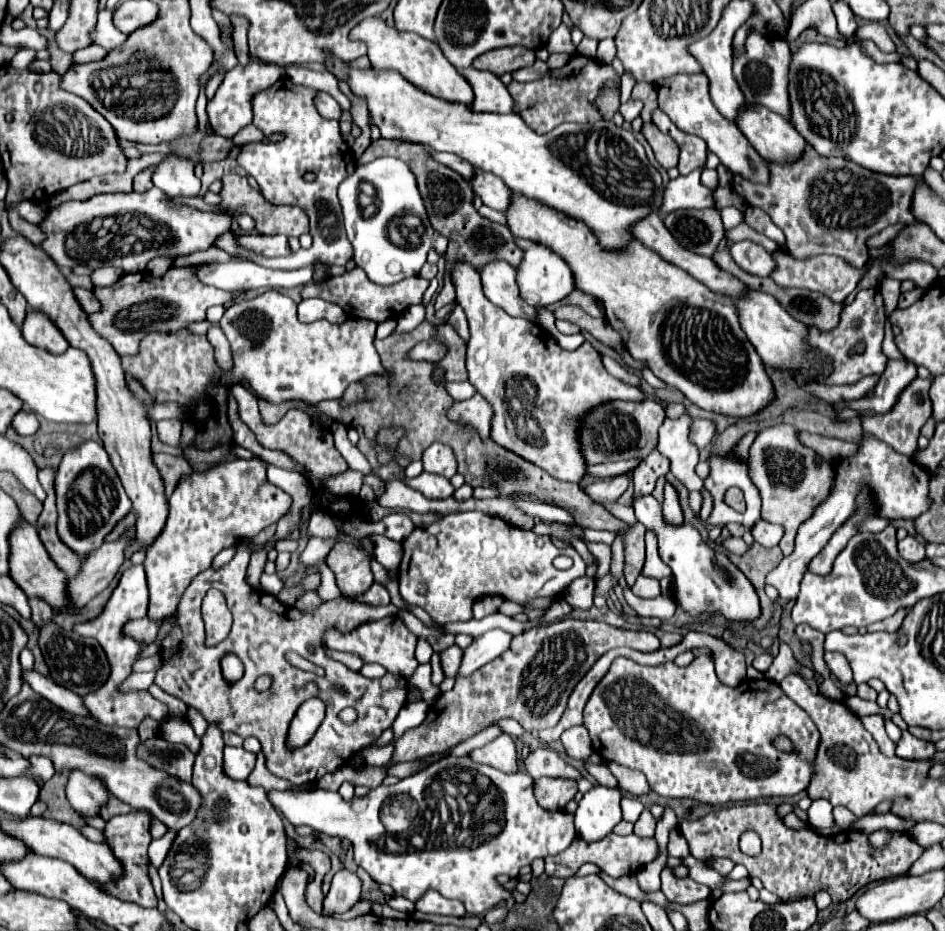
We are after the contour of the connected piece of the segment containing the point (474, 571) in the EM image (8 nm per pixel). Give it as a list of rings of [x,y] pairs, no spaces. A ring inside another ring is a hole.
[[[461,512],[461,514],[443,516],[441,520],[425,528],[415,528],[409,534],[409,538],[403,540],[403,562],[399,568],[399,586],[405,602],[427,610],[437,624],[451,624],[451,622],[471,620],[473,602],[479,596],[497,594],[515,604],[527,604],[533,598],[561,598],[565,588],[575,578],[581,578],[581,576],[585,576],[585,562],[575,548],[557,548],[549,536],[539,536],[531,530],[521,530],[485,512]],[[561,554],[573,558],[573,566],[569,570],[557,570],[553,566],[553,560]]]

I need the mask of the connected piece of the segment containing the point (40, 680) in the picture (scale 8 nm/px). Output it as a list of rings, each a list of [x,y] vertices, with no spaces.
[[[31,670],[31,672],[25,672],[25,682],[37,692],[41,694],[43,698],[47,698],[49,702],[57,704],[61,710],[67,710],[71,714],[77,714],[77,716],[91,716],[91,712],[87,710],[87,706],[83,706],[83,698],[77,696],[75,692],[55,684],[53,680],[41,676],[39,672]]]

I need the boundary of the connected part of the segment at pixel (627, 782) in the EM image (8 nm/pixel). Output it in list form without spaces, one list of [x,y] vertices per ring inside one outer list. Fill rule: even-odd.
[[[605,762],[605,766],[611,770],[611,774],[619,780],[619,788],[625,792],[633,792],[635,796],[639,794],[647,794],[651,792],[647,786],[647,778],[643,778],[643,774],[639,774],[637,770],[619,766],[615,762]]]

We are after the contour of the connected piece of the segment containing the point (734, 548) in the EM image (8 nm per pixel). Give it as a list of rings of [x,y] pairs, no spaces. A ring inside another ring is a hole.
[[[727,538],[725,542],[723,542],[723,546],[729,550],[729,552],[735,552],[735,554],[745,554],[747,550],[749,550],[749,546],[741,540],[741,538]]]

